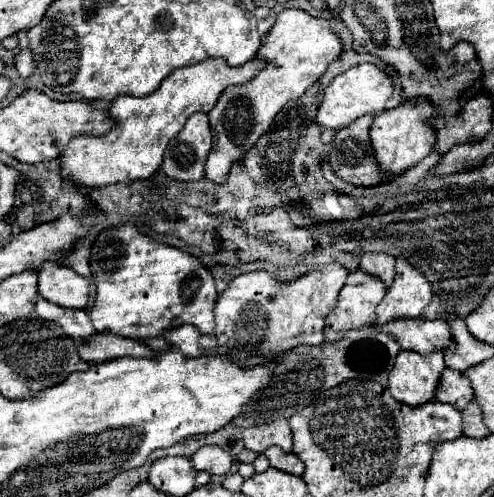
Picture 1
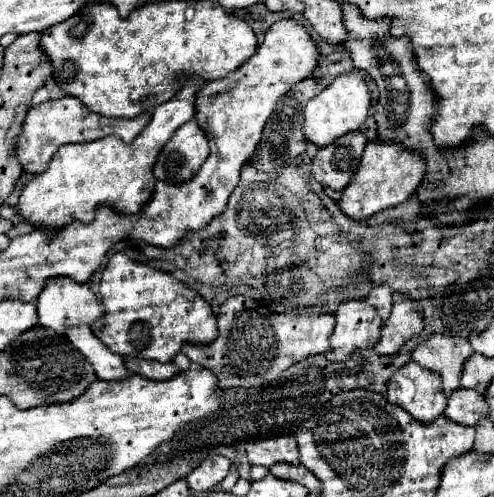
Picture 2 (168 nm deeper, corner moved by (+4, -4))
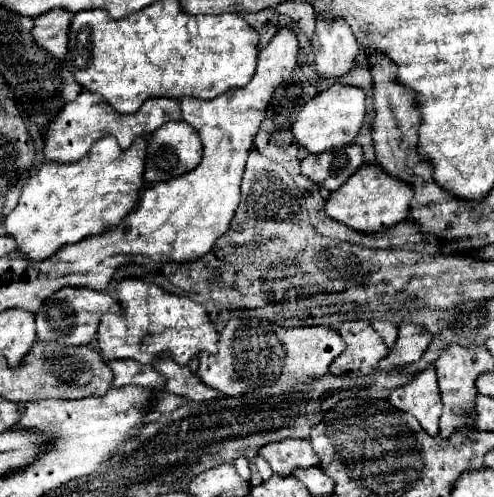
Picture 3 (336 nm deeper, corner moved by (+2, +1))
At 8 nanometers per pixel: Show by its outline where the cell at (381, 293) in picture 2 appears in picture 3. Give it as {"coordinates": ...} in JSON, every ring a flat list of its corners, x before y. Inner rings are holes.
{"coordinates":[[372,321,372,325,374,325,374,329,380,333,380,337,384,339,384,343,386,343,388,347,392,347,398,329,396,329,390,321]]}

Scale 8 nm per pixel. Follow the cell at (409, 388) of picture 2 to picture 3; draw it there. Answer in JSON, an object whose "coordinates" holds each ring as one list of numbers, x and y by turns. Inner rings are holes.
{"coordinates":[[428,365,424,371,416,373,406,385,396,387,390,393,388,401,394,407,412,413,428,435,432,437,438,435,438,419,442,413,442,401,440,401,434,365]]}

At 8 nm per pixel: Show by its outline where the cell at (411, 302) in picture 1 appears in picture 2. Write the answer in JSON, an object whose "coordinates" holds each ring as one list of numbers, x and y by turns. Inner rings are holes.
{"coordinates":[[394,294,392,314,388,318,388,324,382,326,382,338,376,344,374,352,378,356,394,356,400,350,400,346,412,336,418,336,422,328,422,306,402,294]]}

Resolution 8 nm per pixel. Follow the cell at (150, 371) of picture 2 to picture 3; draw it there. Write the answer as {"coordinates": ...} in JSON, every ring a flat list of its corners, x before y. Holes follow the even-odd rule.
{"coordinates":[[156,359,152,363,160,375,164,375,166,379,166,391,186,397,190,401,200,401,200,399,214,399,218,395,218,391,214,391,212,387,204,385,202,381,188,369,188,367,178,367,178,363,174,363,172,359]]}

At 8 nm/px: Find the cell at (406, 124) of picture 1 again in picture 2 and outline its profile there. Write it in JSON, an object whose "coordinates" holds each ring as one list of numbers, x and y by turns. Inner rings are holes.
{"coordinates":[[368,142,360,166,354,172,350,184,342,190,342,198,338,202,338,208,350,216,352,220,368,220,370,216,394,208,402,202,406,202,418,188,420,180,424,176,424,160,416,156,416,152,404,152,404,148,392,144,392,142]]}

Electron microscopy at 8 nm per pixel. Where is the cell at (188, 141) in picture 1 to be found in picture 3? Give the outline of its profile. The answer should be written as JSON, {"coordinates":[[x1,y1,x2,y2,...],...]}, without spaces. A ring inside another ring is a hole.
{"coordinates":[[168,121,158,131,154,131,150,139,144,179,146,181,168,181,168,179,174,179,178,175,192,171,200,161,202,161,202,141,200,141,198,131,186,121]]}

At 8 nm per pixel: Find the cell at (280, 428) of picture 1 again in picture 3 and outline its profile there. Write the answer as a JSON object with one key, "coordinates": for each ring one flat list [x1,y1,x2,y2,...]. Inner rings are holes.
{"coordinates":[[308,439,274,441,260,447,258,455,264,457,270,463,272,471,278,475,290,475,298,467,314,467,320,463]]}

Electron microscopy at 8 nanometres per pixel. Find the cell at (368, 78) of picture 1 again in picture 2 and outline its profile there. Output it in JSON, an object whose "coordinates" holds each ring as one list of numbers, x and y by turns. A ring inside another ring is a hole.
{"coordinates":[[344,74,338,76,328,88,324,88,318,96,314,96,306,108,304,108,304,138,310,144,316,146,328,146,332,144,336,138,348,134,348,132,356,132,360,130,360,126,364,124,366,116,370,110,370,90,366,86,366,82,356,76,356,74]]}

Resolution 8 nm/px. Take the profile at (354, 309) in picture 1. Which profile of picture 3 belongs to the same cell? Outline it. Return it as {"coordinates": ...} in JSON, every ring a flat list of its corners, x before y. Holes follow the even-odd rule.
{"coordinates":[[344,321,338,327,338,333,344,339,346,349,330,365,330,373,334,375,348,375,348,371,352,371,352,377,354,371,370,375,378,367,378,361,388,353,388,347,370,321]]}

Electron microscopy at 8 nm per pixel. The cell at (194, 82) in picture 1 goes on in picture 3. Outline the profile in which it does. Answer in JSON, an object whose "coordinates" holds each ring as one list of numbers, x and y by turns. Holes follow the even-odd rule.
{"coordinates":[[112,135,98,139,92,149,74,163,46,161,40,169,32,171,22,189,16,209,6,217,6,235,16,239,18,249,42,261,54,255,60,247,82,241,84,237,98,235,108,227,118,225,144,187,144,161,150,137,138,137,122,151]]}

